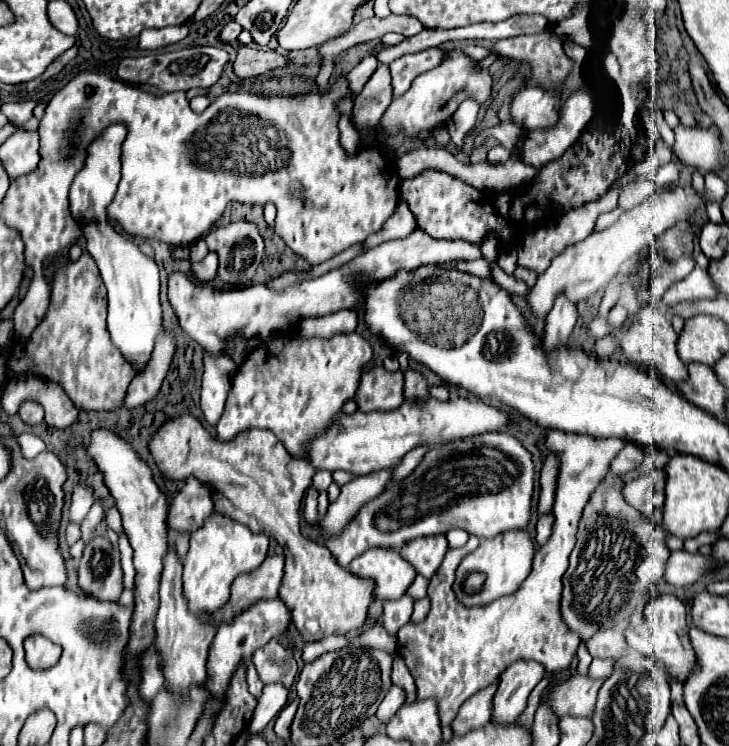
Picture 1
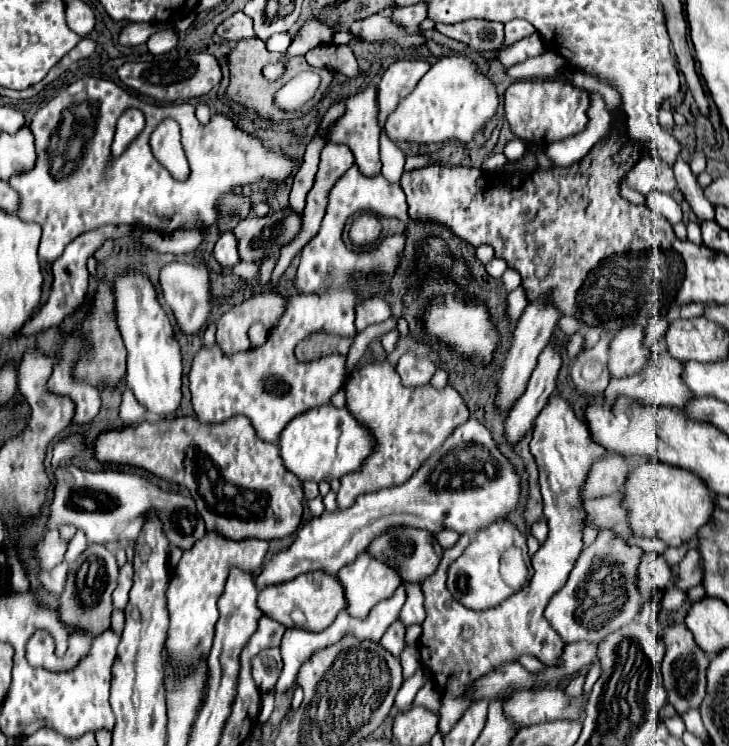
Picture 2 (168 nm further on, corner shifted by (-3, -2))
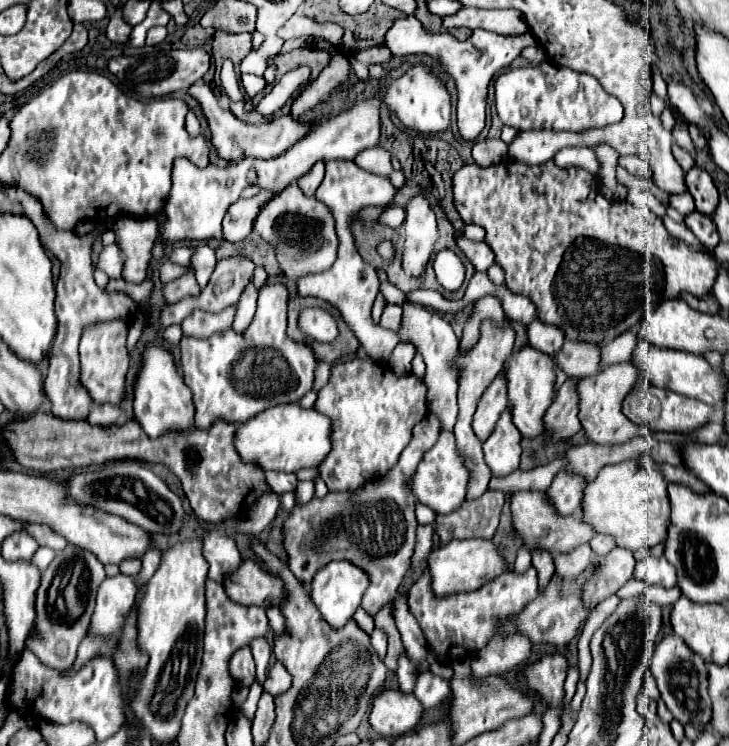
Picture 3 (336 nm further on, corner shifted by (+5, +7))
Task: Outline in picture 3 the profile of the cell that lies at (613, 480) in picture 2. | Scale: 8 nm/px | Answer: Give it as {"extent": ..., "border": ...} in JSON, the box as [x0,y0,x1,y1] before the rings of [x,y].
{"extent":[548,471,586,515],"border":[[[560,471],[548,489],[548,497],[562,515],[576,513],[582,505],[586,479],[572,471]]]}

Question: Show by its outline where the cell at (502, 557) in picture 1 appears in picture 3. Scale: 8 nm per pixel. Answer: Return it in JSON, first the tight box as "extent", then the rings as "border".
{"extent":[428,539,506,595],"border":[[[452,539],[450,543],[442,545],[440,549],[432,551],[428,555],[428,567],[432,571],[432,587],[436,595],[450,595],[450,593],[468,593],[468,591],[476,591],[482,587],[482,583],[488,583],[492,579],[496,579],[500,573],[506,571],[506,561],[502,557],[502,551],[494,545],[492,539]]]}

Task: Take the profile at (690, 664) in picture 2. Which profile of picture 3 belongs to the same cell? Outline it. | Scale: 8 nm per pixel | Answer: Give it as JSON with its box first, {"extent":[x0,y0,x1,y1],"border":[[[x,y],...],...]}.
{"extent":[650,635,710,729],"border":[[[666,635],[654,649],[650,671],[674,719],[678,719],[682,725],[696,723],[704,729],[710,721],[710,697],[708,697],[708,679],[706,679],[704,659],[696,655],[694,651],[690,651],[690,647],[686,647],[686,643],[678,639],[678,635]]]}

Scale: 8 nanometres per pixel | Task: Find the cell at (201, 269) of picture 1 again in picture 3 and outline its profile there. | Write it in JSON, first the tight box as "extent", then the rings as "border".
{"extent":[222,191,272,243],"border":[[[260,191],[252,199],[238,199],[224,217],[222,239],[228,243],[244,241],[246,235],[250,233],[250,227],[252,227],[254,215],[258,213],[258,207],[262,203],[266,203],[266,199],[270,199],[270,197],[272,197],[270,191]]]}

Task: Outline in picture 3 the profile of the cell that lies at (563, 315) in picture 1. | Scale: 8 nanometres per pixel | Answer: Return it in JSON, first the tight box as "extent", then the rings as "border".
{"extent":[482,407,522,477],"border":[[[506,407],[506,411],[500,415],[492,435],[482,445],[484,459],[486,459],[488,467],[492,469],[492,475],[502,477],[502,475],[508,475],[518,469],[520,453],[522,453],[520,441],[522,441],[522,435],[512,423],[510,407]]]}

